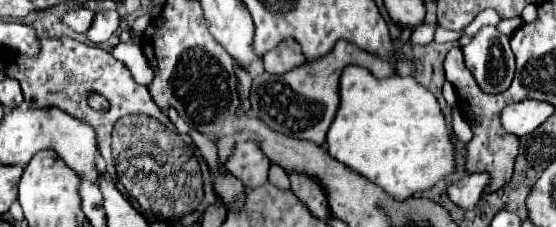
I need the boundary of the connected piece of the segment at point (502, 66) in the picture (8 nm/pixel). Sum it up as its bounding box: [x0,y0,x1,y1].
[462,26,514,94]

